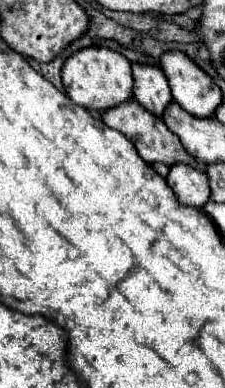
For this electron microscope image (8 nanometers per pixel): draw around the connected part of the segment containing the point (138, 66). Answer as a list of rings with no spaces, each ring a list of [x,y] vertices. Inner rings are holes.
[[[132,63],[132,73],[134,73],[134,91],[132,91],[134,99],[142,107],[150,109],[154,115],[160,117],[166,105],[172,101],[166,75],[162,73],[160,67],[142,63]]]

